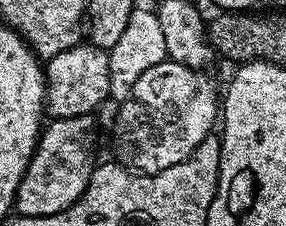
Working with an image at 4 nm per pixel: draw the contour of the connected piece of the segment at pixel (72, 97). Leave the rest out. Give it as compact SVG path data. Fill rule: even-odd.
M91 42L75 44L62 54L46 61L44 68L44 103L49 117L64 119L77 118L79 115L91 116L103 100L109 99L110 58L103 48Z

